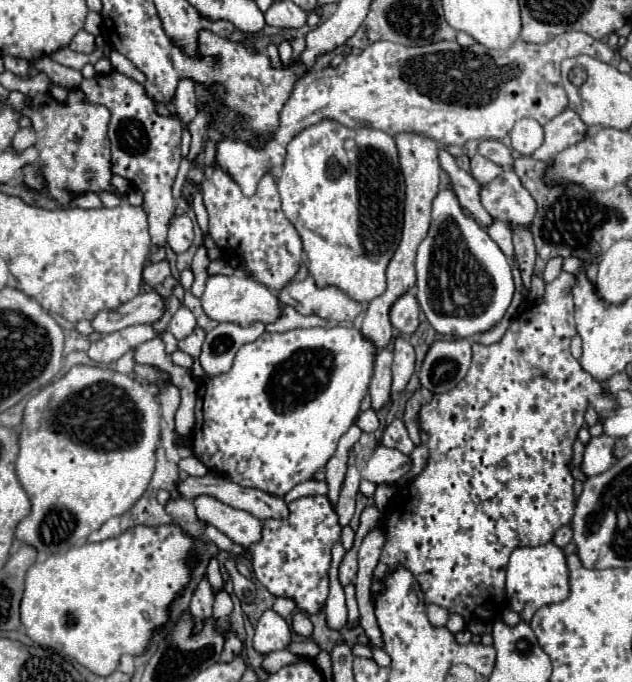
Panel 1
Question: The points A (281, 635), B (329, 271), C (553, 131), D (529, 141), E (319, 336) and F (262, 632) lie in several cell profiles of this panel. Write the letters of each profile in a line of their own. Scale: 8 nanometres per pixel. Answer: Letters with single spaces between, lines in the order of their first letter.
A F
B
C
D
E

